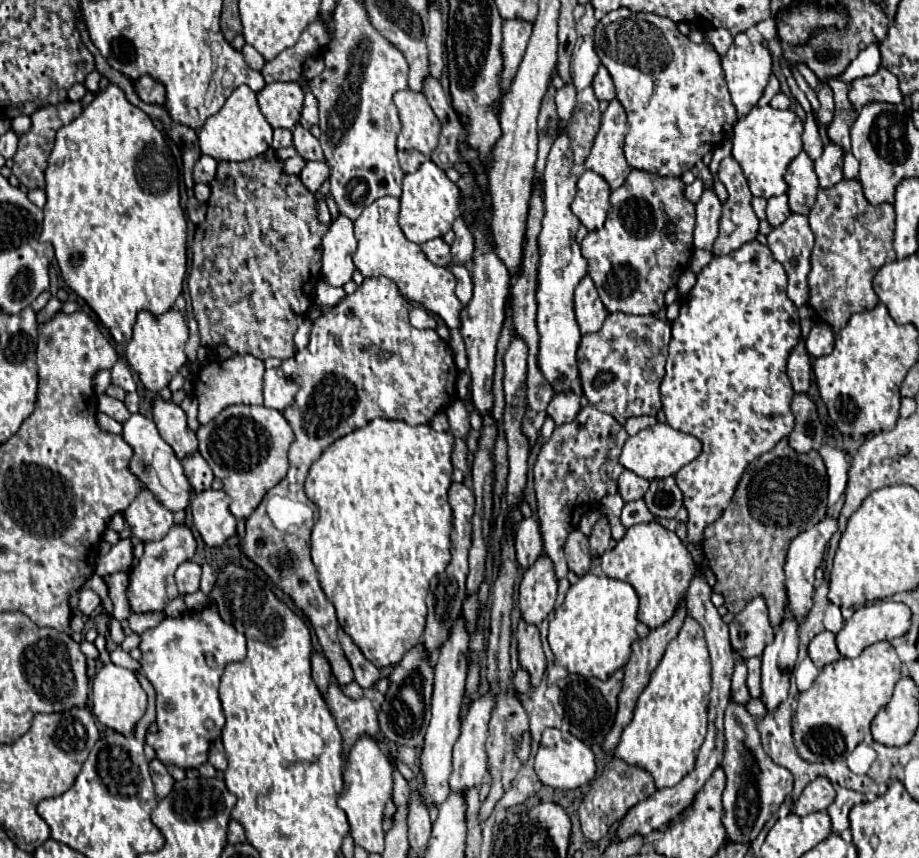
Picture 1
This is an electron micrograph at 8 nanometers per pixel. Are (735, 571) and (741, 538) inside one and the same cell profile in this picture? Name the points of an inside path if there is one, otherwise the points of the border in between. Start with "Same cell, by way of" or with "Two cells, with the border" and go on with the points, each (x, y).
Same cell, by way of (743, 561)

